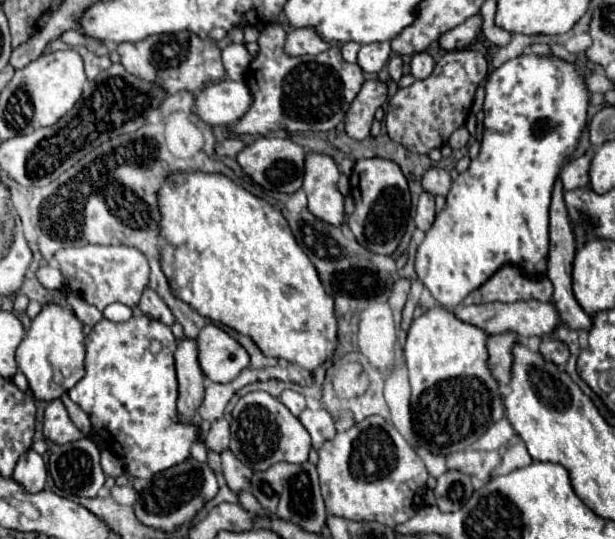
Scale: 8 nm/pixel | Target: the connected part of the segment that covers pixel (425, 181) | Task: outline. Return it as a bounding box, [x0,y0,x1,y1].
[421,167,451,195]

